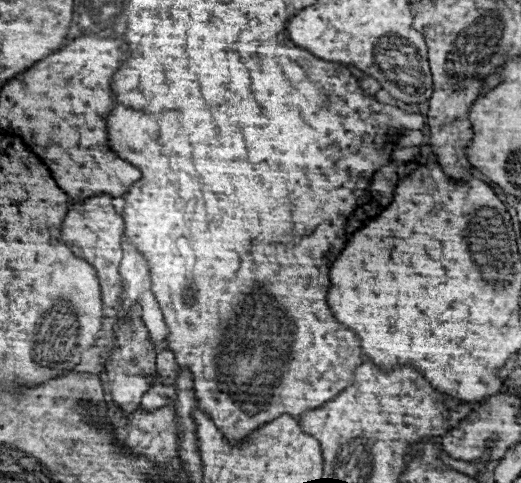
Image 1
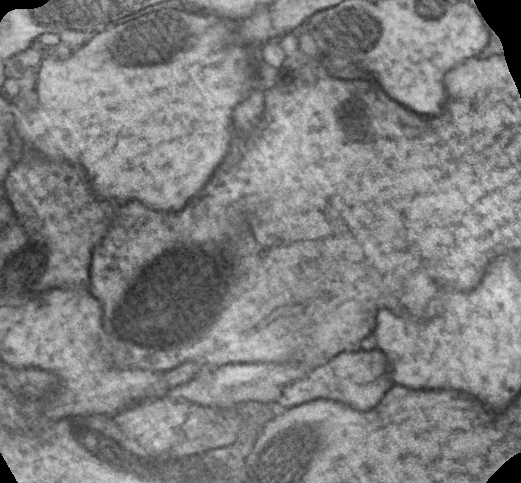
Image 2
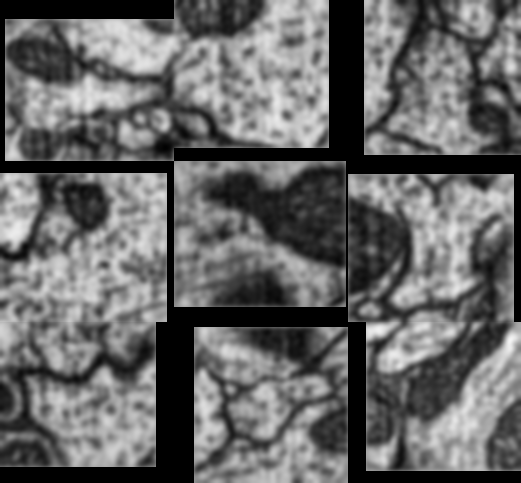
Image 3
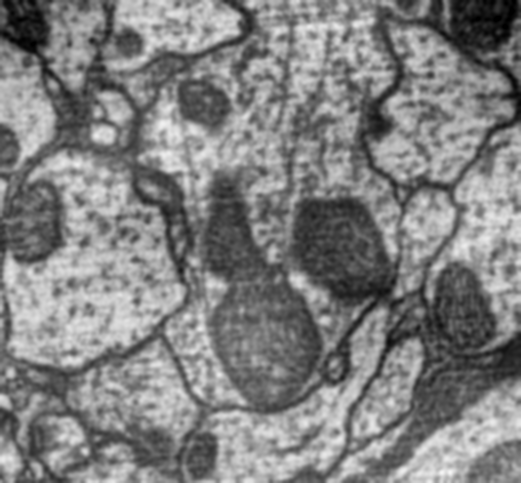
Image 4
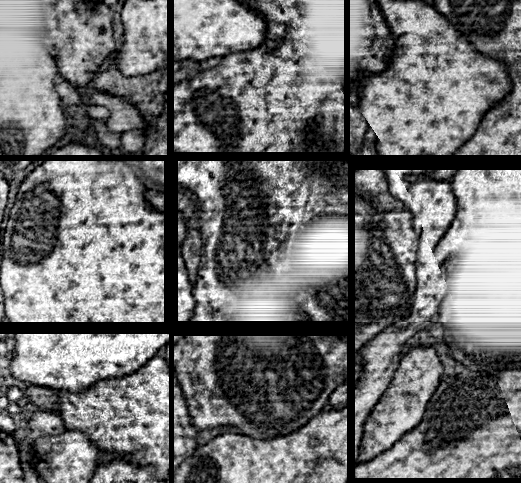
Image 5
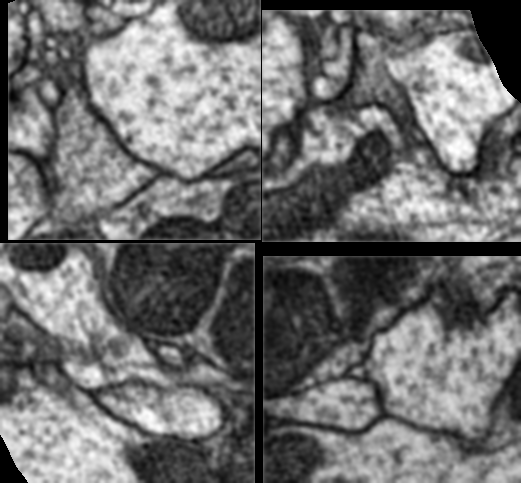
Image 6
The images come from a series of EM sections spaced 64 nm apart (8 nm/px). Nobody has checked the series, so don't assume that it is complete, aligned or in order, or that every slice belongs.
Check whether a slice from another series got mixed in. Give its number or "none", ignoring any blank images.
none

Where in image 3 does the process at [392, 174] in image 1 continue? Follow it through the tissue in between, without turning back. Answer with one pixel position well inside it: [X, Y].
[197, 125]

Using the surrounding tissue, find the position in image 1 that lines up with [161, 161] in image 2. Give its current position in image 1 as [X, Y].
[379, 288]

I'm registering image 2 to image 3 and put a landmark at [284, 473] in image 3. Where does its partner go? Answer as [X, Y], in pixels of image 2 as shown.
[377, 442]

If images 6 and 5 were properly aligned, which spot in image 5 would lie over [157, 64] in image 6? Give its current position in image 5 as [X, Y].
[56, 299]

